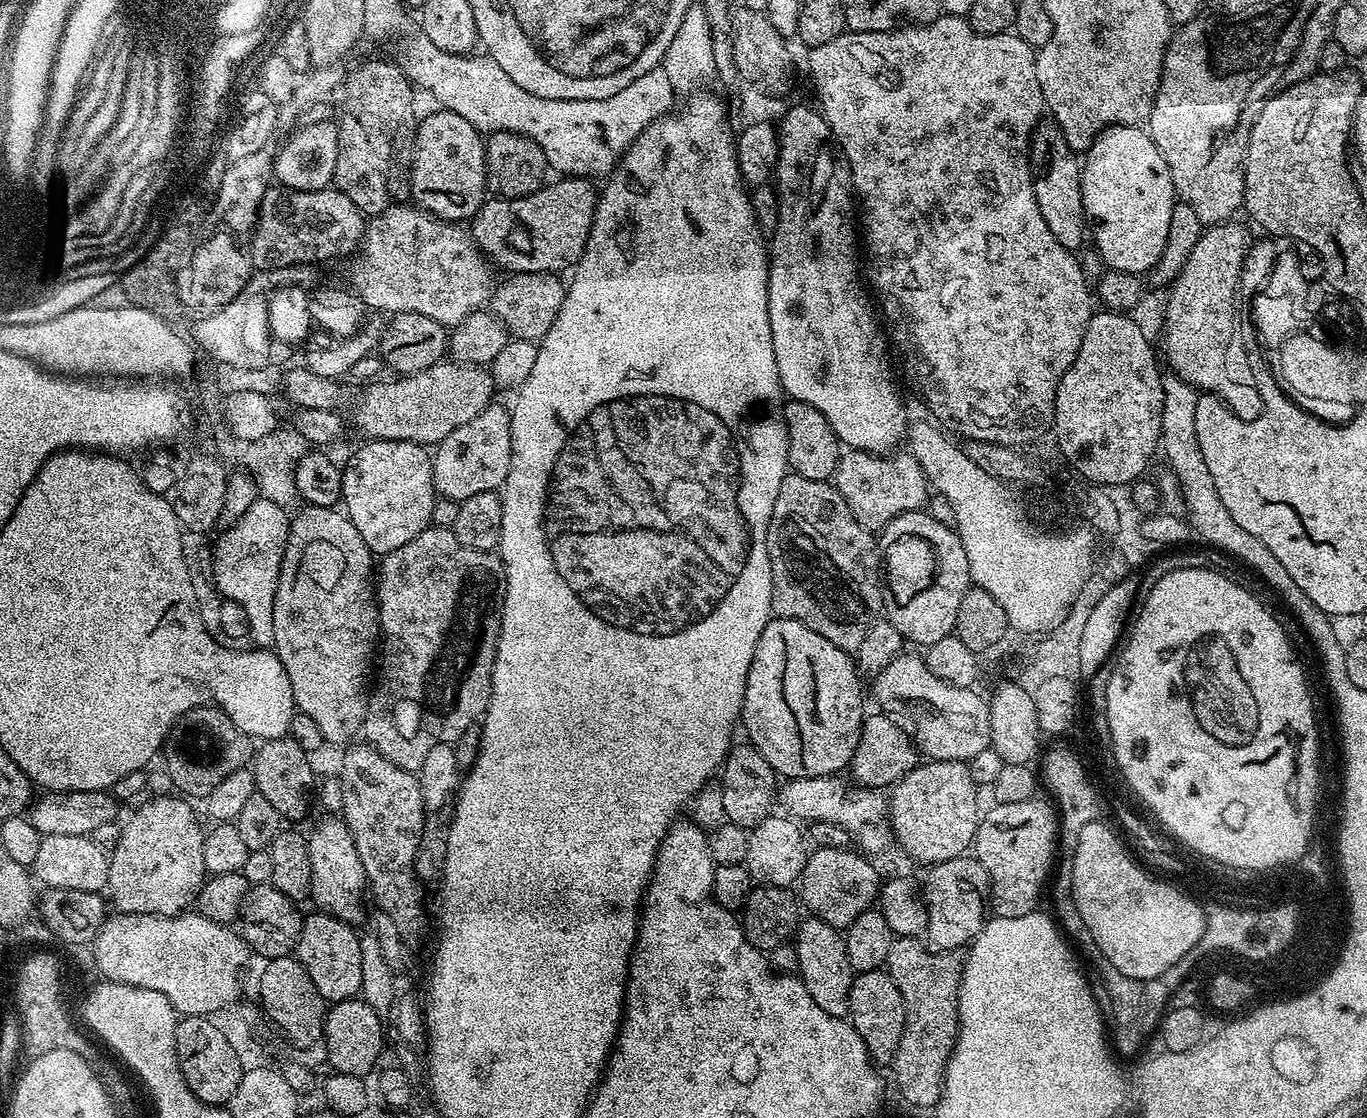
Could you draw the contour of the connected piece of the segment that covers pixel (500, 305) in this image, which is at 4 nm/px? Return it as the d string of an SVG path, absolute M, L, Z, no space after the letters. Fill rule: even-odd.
M517 272L504 279L496 284L490 299L492 315L499 318L509 337L543 341L550 326L554 326L554 318L558 318L558 310L562 310L565 281L560 281L563 279L555 272Z

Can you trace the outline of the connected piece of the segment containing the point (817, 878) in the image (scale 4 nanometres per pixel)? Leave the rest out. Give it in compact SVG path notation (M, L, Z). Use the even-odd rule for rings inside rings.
M817 847L809 851L808 861L798 881L798 899L817 920L844 930L877 903L882 887L882 876L876 873L867 855L848 848ZM868 859L868 860L867 860Z

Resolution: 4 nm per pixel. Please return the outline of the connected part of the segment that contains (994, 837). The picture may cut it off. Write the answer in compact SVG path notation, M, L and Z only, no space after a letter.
M1033 798L1026 802L993 803L992 809L985 811L980 817L980 825L976 828L974 856L985 868L991 884L991 903L995 915L1006 918L1022 918L1026 914L1037 911L1041 906L1040 895L1049 887L1048 875L1052 872L1052 863L1058 852L1060 826L1058 812L1047 799Z

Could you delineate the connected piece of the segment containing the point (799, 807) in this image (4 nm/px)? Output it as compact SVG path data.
M843 775L811 776L805 780L785 779L778 788L778 804L791 819L797 822L824 821L837 824L849 832L851 839L865 853L884 852L893 843L892 825L888 823L888 800L883 791L874 788L855 787L854 791L844 785Z

